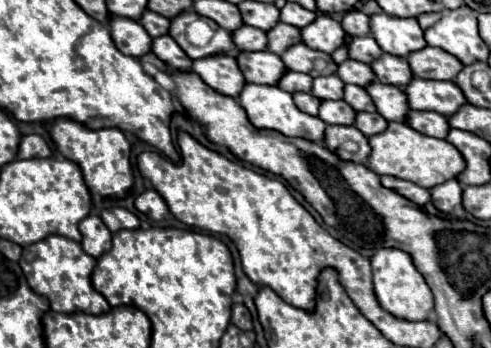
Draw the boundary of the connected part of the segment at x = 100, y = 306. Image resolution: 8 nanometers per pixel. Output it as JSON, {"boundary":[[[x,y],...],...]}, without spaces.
{"boundary":[[[51,234],[45,240],[29,244],[23,248],[19,266],[23,268],[31,290],[41,296],[47,296],[51,310],[55,310],[55,312],[103,314],[103,312],[111,310],[109,302],[91,286],[91,272],[95,266],[95,258],[85,254],[81,244],[75,240],[69,240],[59,234]]]}

